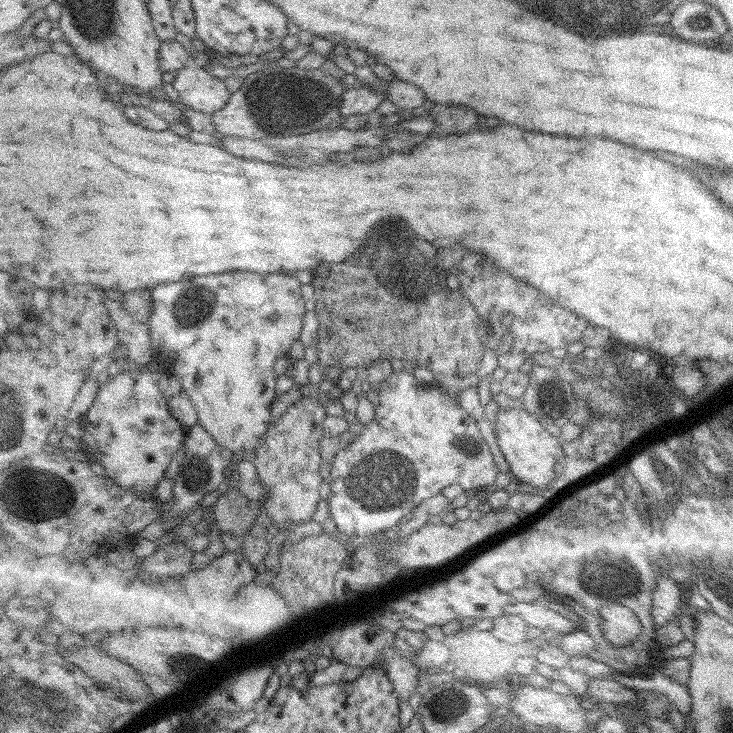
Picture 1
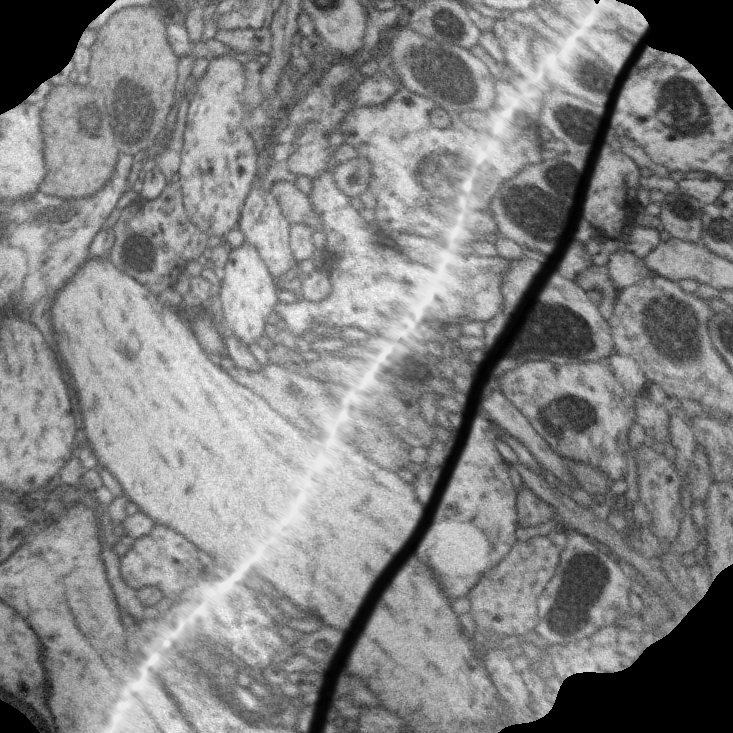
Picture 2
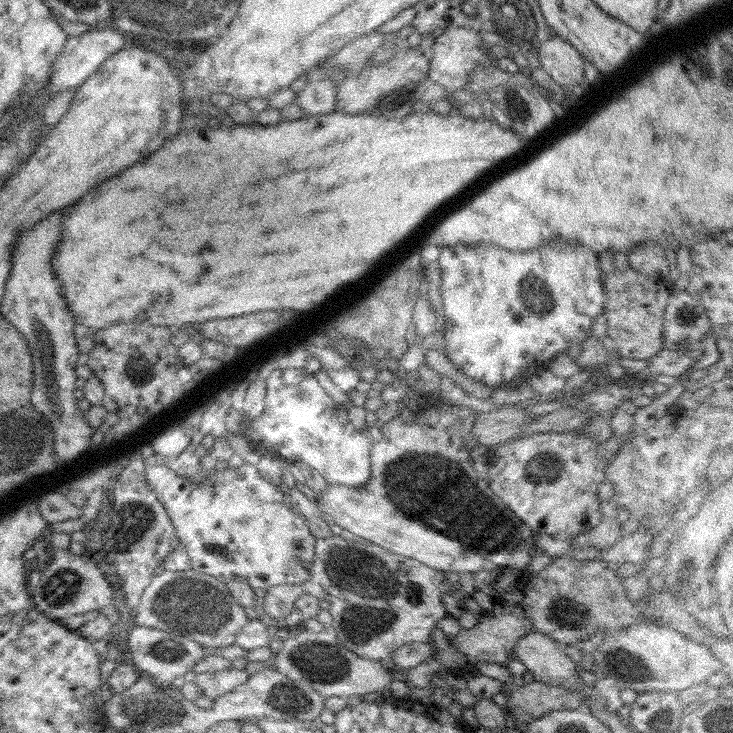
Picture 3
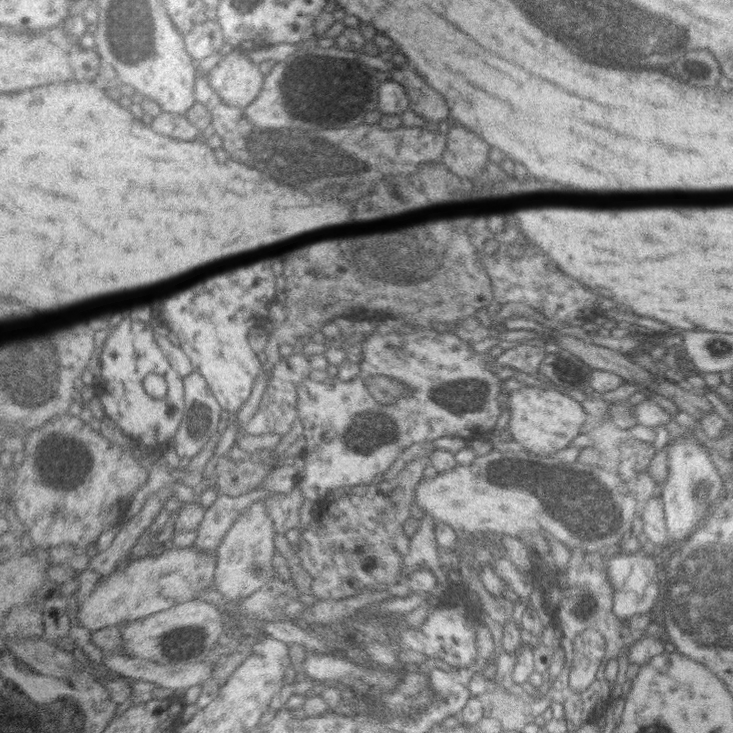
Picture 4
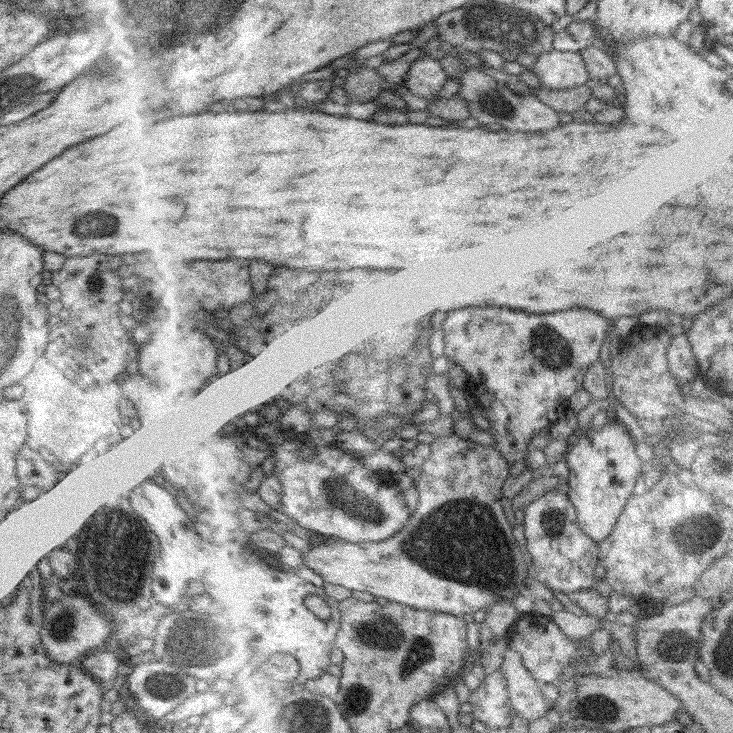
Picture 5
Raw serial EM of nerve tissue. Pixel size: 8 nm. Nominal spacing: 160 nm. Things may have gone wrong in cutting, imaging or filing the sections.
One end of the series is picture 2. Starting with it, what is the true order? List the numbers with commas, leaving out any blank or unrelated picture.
2, 3, 5, 1, 4

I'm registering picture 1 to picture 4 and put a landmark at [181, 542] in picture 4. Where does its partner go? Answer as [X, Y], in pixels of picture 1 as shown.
[181, 577]

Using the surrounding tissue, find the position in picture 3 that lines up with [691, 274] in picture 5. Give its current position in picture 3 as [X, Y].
[664, 223]

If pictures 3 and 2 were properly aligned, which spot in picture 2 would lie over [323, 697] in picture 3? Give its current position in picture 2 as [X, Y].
[600, 93]

